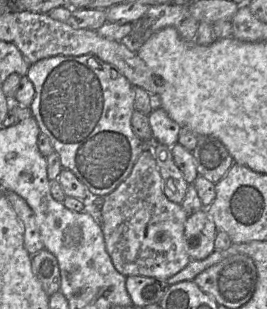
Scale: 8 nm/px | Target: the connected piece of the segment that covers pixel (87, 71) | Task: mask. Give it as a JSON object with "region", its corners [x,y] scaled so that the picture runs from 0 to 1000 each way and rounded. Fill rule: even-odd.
{"region":[[[345,175],[169,188],[116,207],[94,246],[131,291],[109,343],[120,375],[135,385],[150,427],[184,443],[199,482],[221,498],[232,544],[281,563],[326,608],[341,644],[386,644],[472,583],[517,508],[551,479],[491,405],[506,356],[494,275],[427,214]]]}

